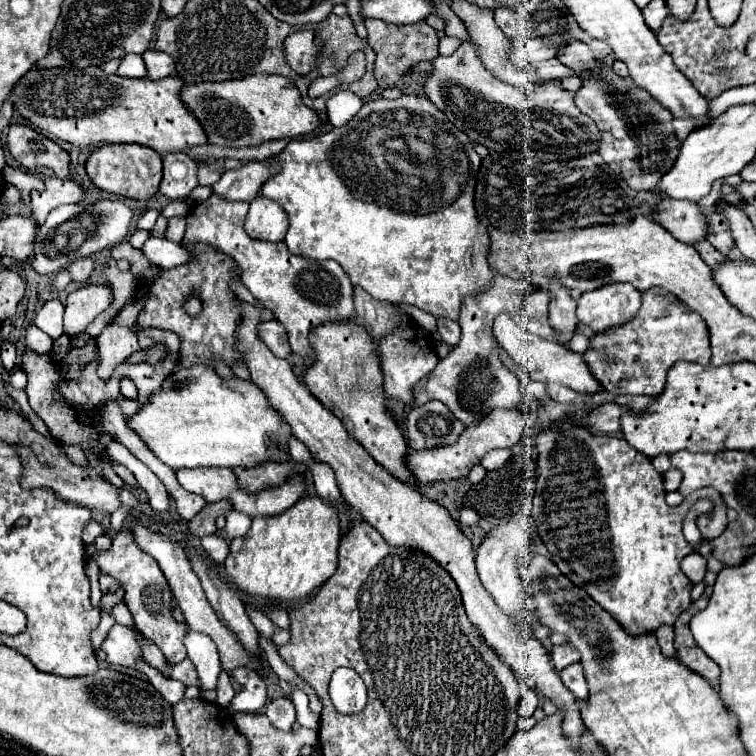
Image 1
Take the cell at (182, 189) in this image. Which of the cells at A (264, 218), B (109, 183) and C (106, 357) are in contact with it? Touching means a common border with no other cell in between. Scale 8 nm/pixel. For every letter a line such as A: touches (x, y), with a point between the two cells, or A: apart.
A: apart
B: touches (162, 173)
C: apart

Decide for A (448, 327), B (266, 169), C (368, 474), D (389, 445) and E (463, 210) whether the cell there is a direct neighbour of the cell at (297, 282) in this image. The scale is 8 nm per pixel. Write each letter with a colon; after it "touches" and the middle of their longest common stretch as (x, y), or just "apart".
A: apart
B: touches (230, 200)
C: touches (293, 371)
D: touches (311, 343)
E: touches (320, 259)

